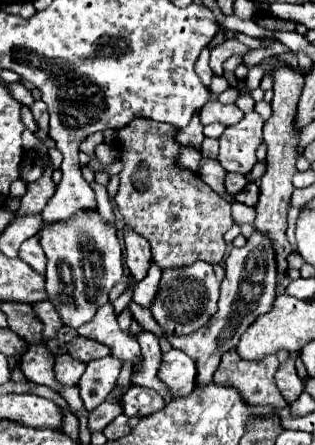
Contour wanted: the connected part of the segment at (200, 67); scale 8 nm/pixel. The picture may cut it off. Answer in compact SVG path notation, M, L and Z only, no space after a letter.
M206 46L201 51L201 54L194 65L195 72L201 78L202 83L207 87L210 86L211 79L213 76L213 72L209 66L209 58L210 58L210 50L208 49L208 46Z

